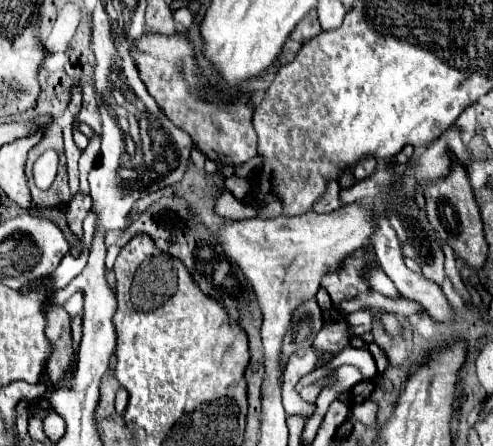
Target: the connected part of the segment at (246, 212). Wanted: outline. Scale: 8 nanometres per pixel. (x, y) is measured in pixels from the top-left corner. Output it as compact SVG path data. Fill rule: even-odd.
M230 191L222 193L214 205L214 211L224 217L224 219L234 219L234 221L240 221L240 219L250 219L250 217L256 217L256 211L254 209L248 209L246 203L238 201Z

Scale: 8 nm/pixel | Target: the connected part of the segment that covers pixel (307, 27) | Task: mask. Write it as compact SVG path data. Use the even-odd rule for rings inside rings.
M312 9L312 11L306 15L306 19L302 19L302 21L298 23L298 27L296 27L296 31L290 35L290 39L304 43L304 41L316 37L318 33L320 33L320 21L318 21L318 17L316 17L316 11Z

